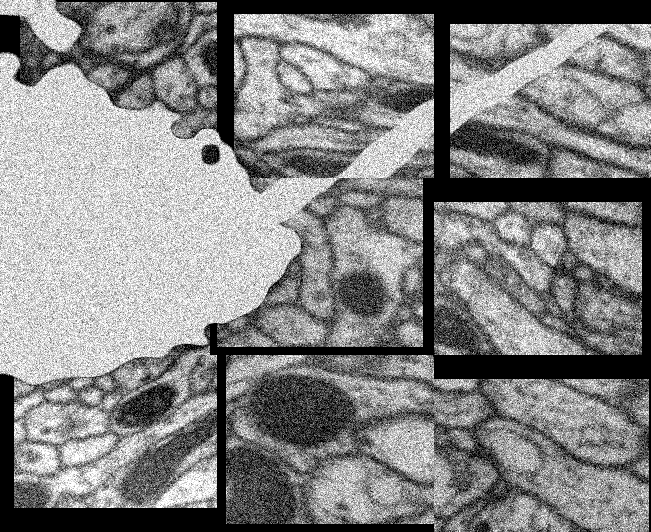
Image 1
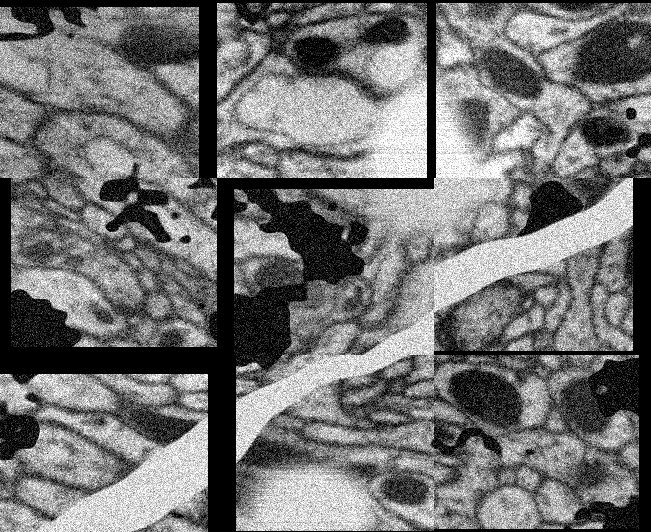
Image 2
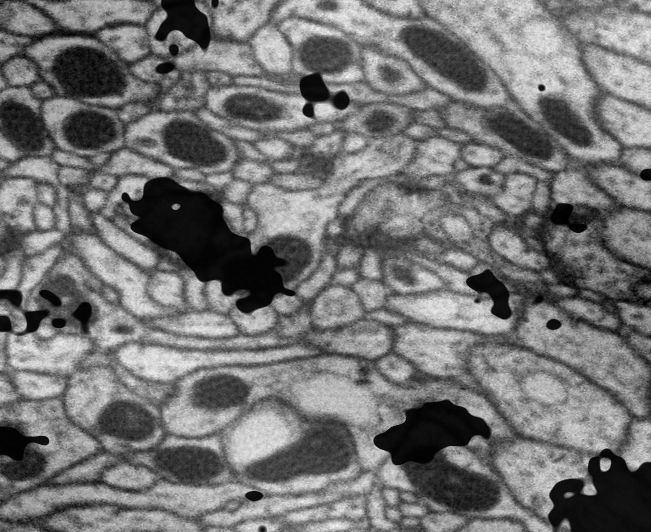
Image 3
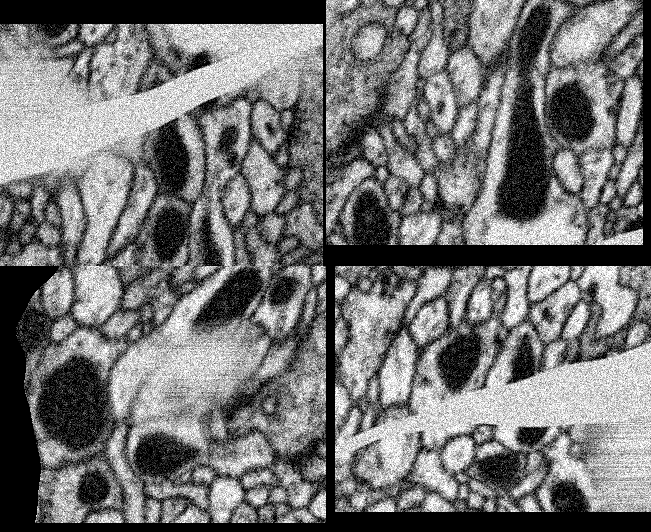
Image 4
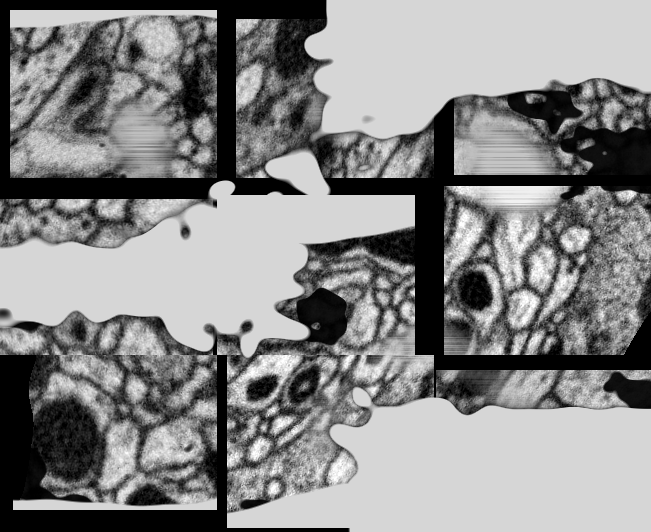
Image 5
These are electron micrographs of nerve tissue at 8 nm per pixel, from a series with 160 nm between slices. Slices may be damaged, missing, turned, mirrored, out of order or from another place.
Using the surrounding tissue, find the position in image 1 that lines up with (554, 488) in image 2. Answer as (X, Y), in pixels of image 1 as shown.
(175, 94)

